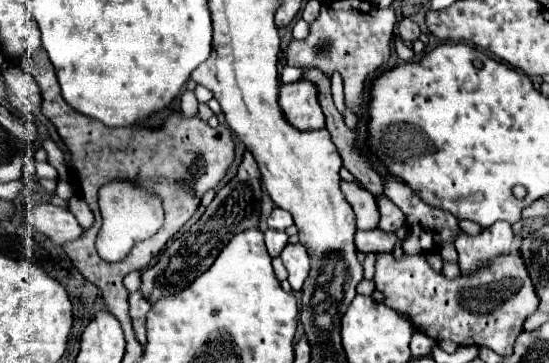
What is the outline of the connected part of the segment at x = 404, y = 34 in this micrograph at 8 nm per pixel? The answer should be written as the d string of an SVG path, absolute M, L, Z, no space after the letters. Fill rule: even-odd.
M405 18L403 22L399 22L399 36L401 36L401 40L403 40L403 42L411 44L411 42L419 40L421 30L419 30L419 26L417 26L413 20Z

